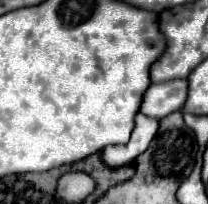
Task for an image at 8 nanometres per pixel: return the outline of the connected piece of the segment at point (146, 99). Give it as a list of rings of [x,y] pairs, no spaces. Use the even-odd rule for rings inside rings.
[[[175,79],[151,85],[141,101],[139,111],[147,117],[163,119],[173,111],[179,111],[187,99],[187,79]]]

